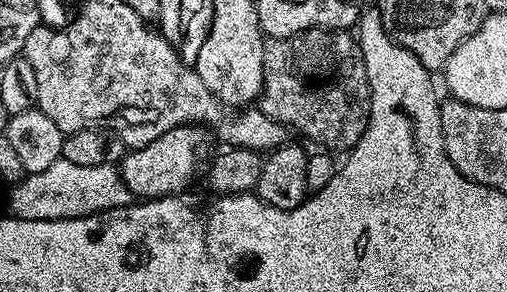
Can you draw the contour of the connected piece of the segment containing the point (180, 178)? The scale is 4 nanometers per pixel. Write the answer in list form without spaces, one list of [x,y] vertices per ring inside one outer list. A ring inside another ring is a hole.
[[[198,124],[178,126],[165,136],[157,136],[149,144],[124,153],[121,159],[121,173],[125,184],[136,199],[164,198],[167,194],[181,194],[195,177],[206,171],[212,157],[213,138],[204,127]]]

